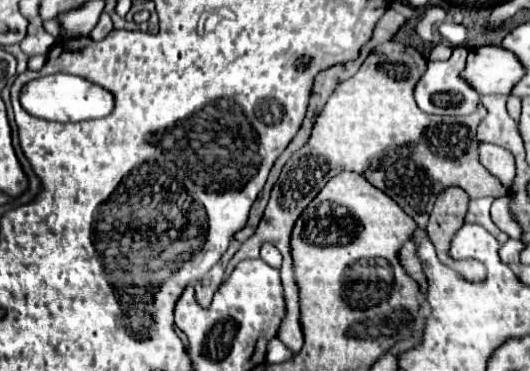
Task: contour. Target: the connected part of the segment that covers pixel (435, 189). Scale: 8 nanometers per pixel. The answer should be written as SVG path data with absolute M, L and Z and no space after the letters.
M389 41L379 45L361 65L361 69L343 81L329 97L319 113L309 143L293 153L283 167L277 185L271 191L265 215L251 239L233 255L227 275L243 259L259 257L263 243L277 245L283 255L281 279L285 287L287 319L281 325L279 339L295 353L303 347L303 329L299 325L299 287L295 285L291 261L291 229L303 209L325 187L325 183L341 171L355 171L367 177L375 187L385 191L397 205L415 219L419 227L427 227L435 197L447 187L461 187L471 199L503 197L507 189L479 163L477 127L487 115L485 109L473 113L473 123L459 123L459 117L427 115L415 105L415 83L427 71L427 59L409 45Z

